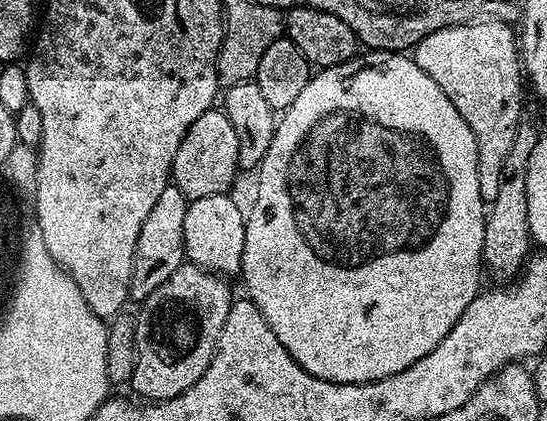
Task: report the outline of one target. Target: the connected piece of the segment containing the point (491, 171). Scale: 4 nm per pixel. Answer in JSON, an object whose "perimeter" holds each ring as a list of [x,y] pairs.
{"perimeter":[[[477,22],[473,26],[442,28],[425,38],[421,38],[421,42],[415,44],[413,59],[417,66],[421,66],[421,70],[425,70],[425,74],[429,74],[429,78],[433,78],[433,82],[437,82],[437,86],[441,86],[441,90],[445,90],[449,102],[453,102],[453,106],[457,106],[457,114],[461,114],[461,118],[465,118],[465,122],[473,130],[473,138],[477,142],[477,186],[481,186],[481,198],[484,202],[490,202],[493,198],[497,198],[497,185],[501,182],[501,166],[505,166],[505,158],[509,155],[509,149],[513,146],[513,138],[517,134],[521,121],[524,119],[523,88],[525,92],[525,77],[519,63],[519,45],[517,43],[516,29],[505,22]]]}

